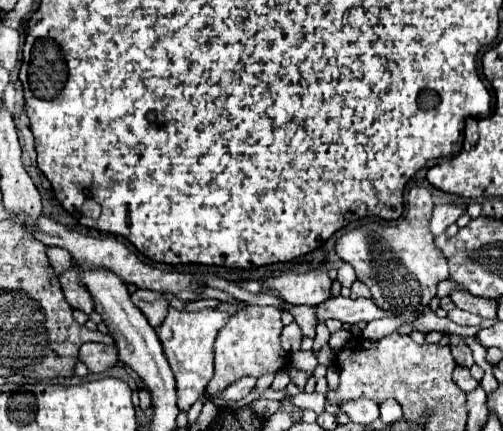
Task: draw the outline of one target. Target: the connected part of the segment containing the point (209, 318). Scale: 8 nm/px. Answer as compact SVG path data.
M174 308L168 310L166 320L158 328L158 336L164 348L164 354L170 362L170 368L176 376L178 384L178 408L188 410L206 390L206 384L214 374L214 340L218 330L228 322L230 314L220 310L200 310L200 312L178 312Z

